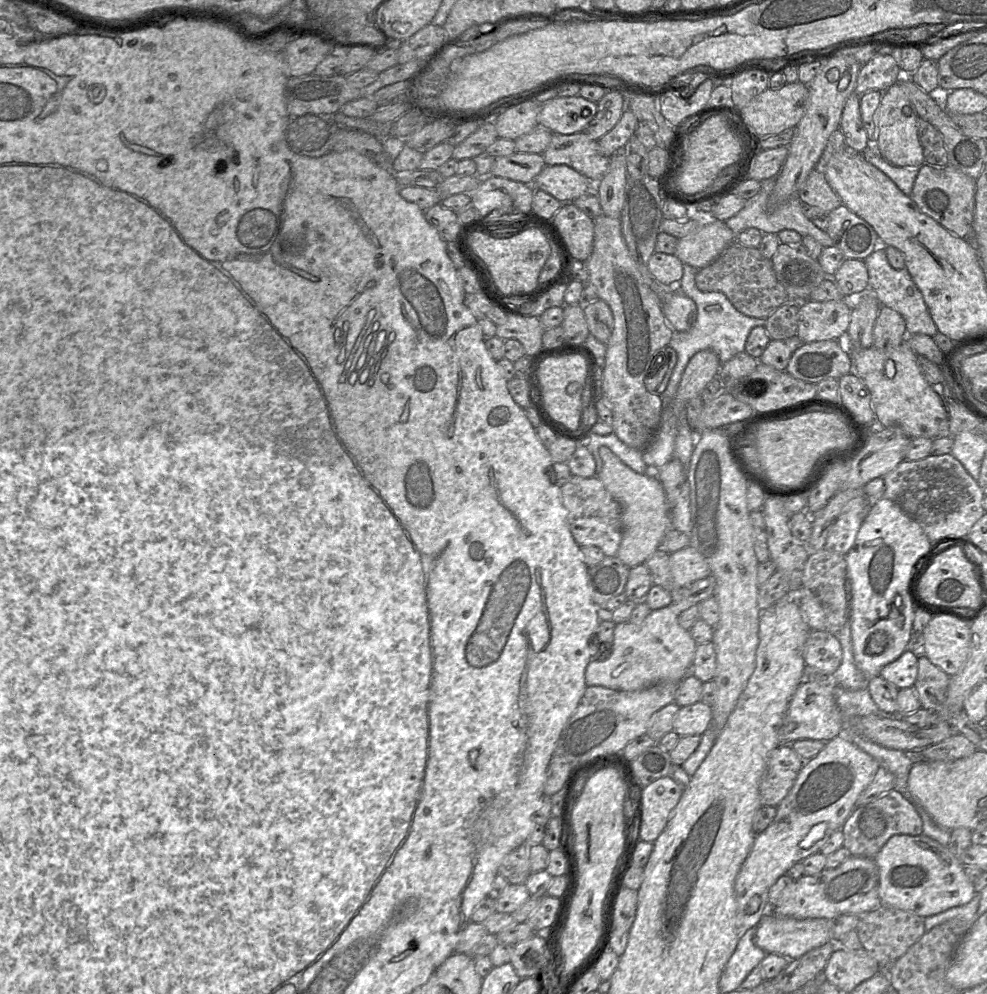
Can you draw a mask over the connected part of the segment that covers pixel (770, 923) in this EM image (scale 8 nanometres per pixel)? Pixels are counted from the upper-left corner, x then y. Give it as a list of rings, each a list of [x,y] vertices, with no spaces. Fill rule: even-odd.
[[[766,913],[756,926],[755,944],[789,960],[832,941],[829,919],[795,919]]]

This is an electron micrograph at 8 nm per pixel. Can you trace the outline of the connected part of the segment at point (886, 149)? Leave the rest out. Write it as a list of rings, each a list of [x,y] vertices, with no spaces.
[[[895,83],[882,93],[876,119],[877,140],[873,145],[883,158],[894,166],[920,168],[925,163],[918,136],[918,120],[919,116],[913,104],[899,83]]]

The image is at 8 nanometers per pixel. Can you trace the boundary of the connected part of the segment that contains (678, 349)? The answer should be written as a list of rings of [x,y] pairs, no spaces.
[[[684,263],[682,267],[683,274],[678,282],[678,290],[694,301],[697,307],[697,317],[691,330],[687,332],[677,332],[673,329],[669,346],[675,350],[677,362],[666,389],[660,394],[662,398],[662,408],[663,404],[669,405],[675,397],[682,374],[689,360],[695,353],[701,350],[710,350],[717,355],[721,366],[732,359],[736,354],[745,350],[745,342],[752,328],[764,326],[765,324],[765,319],[746,316],[736,310],[722,292],[704,292],[699,290],[695,283],[695,276],[698,270]]]

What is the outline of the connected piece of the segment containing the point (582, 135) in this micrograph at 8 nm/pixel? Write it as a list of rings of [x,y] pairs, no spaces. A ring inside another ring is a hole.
[[[584,131],[570,135],[553,134],[549,146],[541,155],[547,166],[567,165],[587,177],[592,182],[599,182],[608,170],[610,164],[610,157],[601,153],[597,140],[591,139]]]

